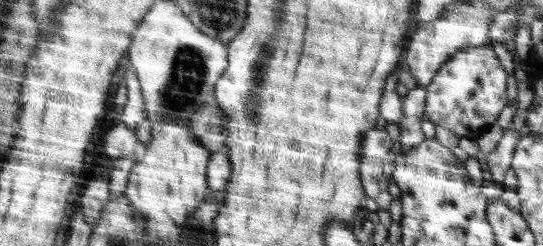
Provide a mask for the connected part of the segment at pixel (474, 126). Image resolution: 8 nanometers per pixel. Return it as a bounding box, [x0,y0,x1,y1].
[425,46,507,139]

